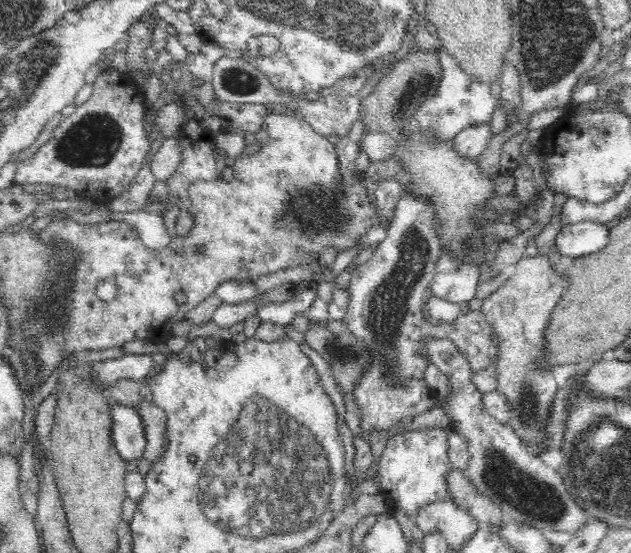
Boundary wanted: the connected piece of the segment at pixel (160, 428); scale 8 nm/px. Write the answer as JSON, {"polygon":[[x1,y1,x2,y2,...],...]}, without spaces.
{"polygon":[[140,400,133,408,140,413,144,429,146,429,146,448,144,448,143,457,152,462,158,462,160,456,168,448,168,439,166,439,166,412,154,402]]}

